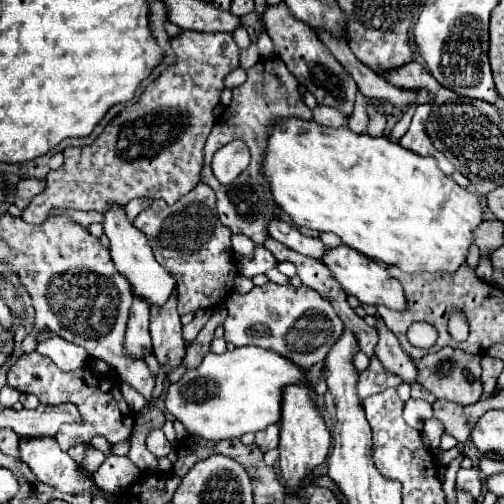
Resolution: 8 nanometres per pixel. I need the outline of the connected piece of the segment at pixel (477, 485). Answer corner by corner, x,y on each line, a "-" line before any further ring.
470,467
470,469
460,469
460,471
458,471
456,485
458,485
458,487
462,487
464,491
470,491
470,493
478,499
478,497
480,497
480,493
482,493
480,469
476,469
476,467

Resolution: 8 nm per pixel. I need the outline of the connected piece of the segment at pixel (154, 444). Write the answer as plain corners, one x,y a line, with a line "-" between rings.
162,429
150,431
150,435
148,435
148,439
146,439
146,445
148,445
148,449
150,449
156,457
166,457
166,455
172,451
172,445
170,445
168,439
164,437
164,431
162,431

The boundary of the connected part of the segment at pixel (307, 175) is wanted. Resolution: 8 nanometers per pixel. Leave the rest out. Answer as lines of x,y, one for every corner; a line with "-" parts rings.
302,119
278,121
268,139
264,175
270,183
276,203
288,217
294,219
298,227
302,225
308,229
334,233
342,239
344,245
328,249
322,257
322,263
330,267
344,291
358,297
362,303
376,307
384,305
394,311
406,311
406,295
400,281
394,279
378,261
396,265
404,273
454,273
466,263
468,249
474,243
472,231
484,221
480,199
444,175
434,159
414,155
402,145
388,141
388,137
370,137
368,133
358,135
348,127
334,129

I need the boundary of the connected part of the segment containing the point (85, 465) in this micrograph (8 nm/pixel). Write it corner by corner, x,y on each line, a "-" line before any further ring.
91,444
88,445
86,450
86,457
82,461
81,466
87,473
94,474
104,462
106,456
98,449
94,448

